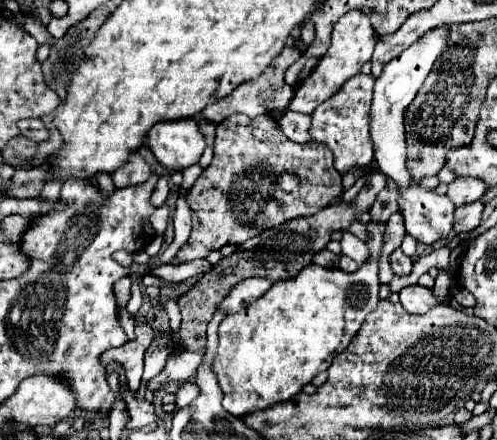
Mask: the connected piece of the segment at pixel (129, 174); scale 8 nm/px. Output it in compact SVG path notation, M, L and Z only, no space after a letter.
M134 151L126 165L122 169L116 169L112 173L112 179L114 179L114 185L116 187L128 187L128 185L140 185L144 183L146 179L150 177L150 167L148 163L142 159L142 155L138 151Z

